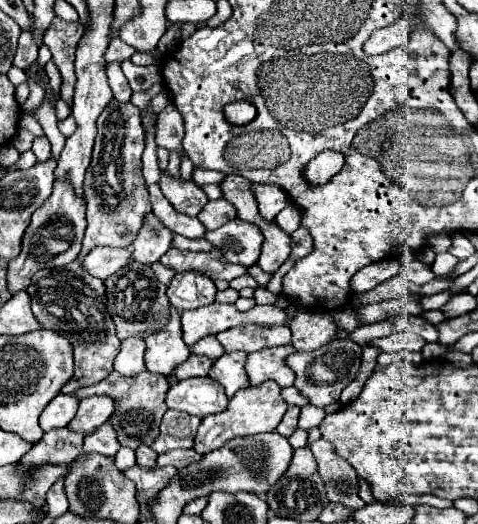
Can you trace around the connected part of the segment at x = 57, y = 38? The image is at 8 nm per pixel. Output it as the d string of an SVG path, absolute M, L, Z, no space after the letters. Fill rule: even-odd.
M53 19L51 21L51 29L47 29L43 41L45 45L51 49L53 53L53 61L57 65L57 69L61 71L63 77L63 85L61 85L61 99L65 99L67 103L73 101L73 89L75 89L75 49L77 43L83 35L83 25L81 23L69 23L69 21L61 21L61 19Z

